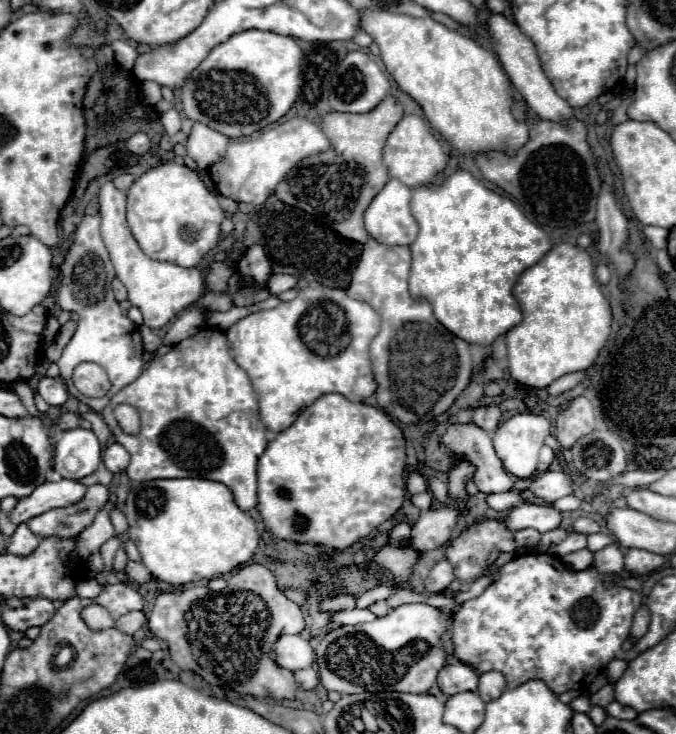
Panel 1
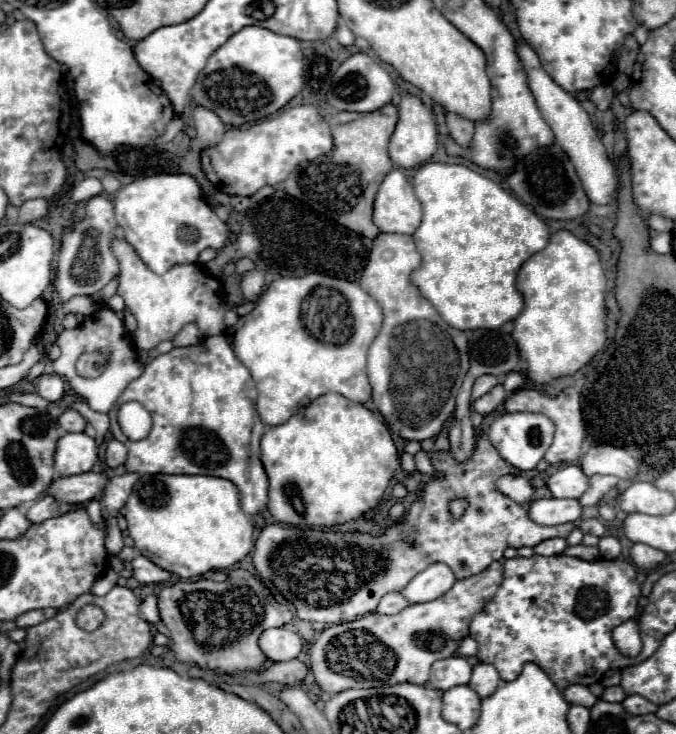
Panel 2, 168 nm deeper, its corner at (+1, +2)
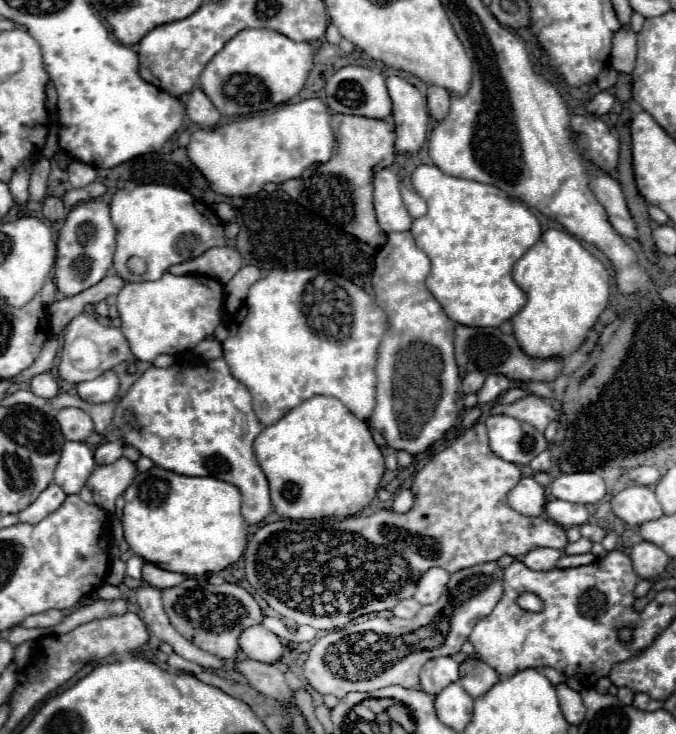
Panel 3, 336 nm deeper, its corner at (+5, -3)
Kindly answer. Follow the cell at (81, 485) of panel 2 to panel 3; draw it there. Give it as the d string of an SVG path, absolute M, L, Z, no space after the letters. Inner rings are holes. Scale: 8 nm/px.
M121 457L111 465L97 467L89 477L87 487L91 487L99 507L103 507L107 513L115 513L115 499L131 485L135 475L137 465L127 457Z

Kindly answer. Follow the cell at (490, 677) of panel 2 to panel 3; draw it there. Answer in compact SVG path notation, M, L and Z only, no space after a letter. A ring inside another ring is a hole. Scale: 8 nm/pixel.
M467 657L459 667L459 683L471 697L481 697L481 693L487 693L497 681L499 675L481 659Z

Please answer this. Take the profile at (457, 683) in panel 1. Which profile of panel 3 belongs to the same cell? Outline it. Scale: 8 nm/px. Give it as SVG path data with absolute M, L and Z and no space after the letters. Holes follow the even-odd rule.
M453 657L429 659L421 669L421 685L425 693L437 695L449 683L459 681L459 663Z

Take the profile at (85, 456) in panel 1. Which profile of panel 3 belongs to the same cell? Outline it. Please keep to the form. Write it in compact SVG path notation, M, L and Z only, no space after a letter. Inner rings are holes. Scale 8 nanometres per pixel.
M67 441L59 465L55 469L55 483L65 489L65 493L79 493L95 469L93 451L85 443Z

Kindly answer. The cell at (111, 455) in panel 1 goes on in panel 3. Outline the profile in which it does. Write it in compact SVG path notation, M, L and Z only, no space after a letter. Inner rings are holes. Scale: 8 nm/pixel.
M107 441L107 443L97 445L97 449L95 449L97 465L115 463L121 455L123 455L123 443L121 441Z

